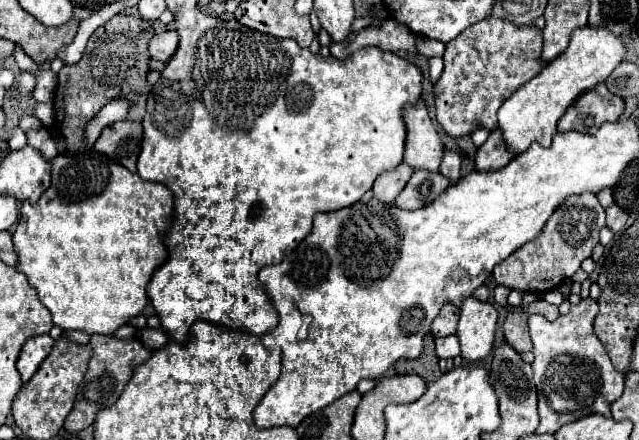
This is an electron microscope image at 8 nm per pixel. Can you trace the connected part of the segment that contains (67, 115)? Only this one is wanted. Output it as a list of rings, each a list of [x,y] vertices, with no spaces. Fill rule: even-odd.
[[[114,16],[104,26],[100,26],[88,40],[84,56],[78,64],[68,64],[58,72],[58,90],[54,96],[56,110],[56,126],[66,140],[68,152],[84,152],[86,150],[86,126],[88,122],[112,100],[128,100],[130,110],[126,120],[140,122],[144,118],[146,96],[150,86],[146,82],[148,72],[148,42],[152,38],[150,22],[132,16]]]

